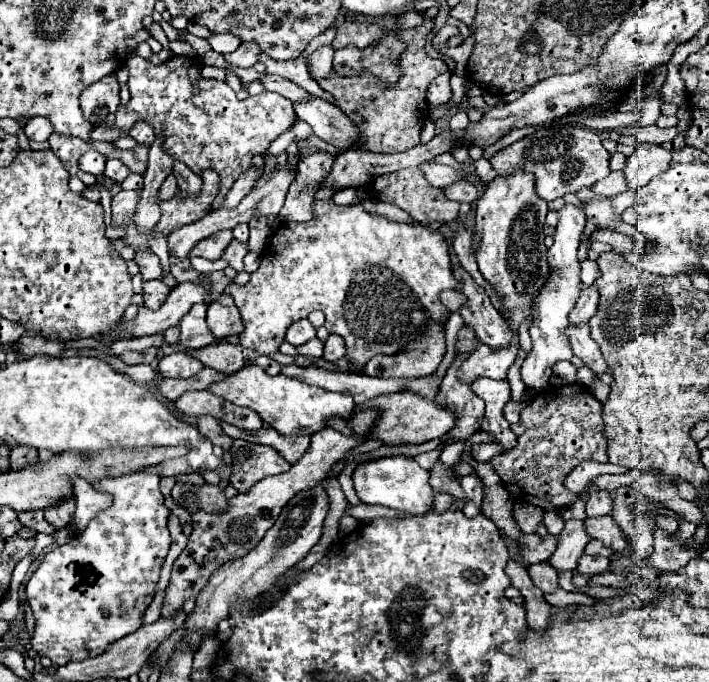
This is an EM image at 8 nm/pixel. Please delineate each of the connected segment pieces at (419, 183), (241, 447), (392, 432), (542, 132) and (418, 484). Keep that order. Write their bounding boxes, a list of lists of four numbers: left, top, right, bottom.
[[373,167,459,225],[231,439,291,493],[363,391,457,445],[489,125,609,201],[353,457,433,515]]

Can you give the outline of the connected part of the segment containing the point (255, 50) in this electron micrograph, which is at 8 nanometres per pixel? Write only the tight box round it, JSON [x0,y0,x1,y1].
[225,43,259,67]

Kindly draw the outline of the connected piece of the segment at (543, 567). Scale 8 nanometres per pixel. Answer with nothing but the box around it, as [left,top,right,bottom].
[529,563,559,593]

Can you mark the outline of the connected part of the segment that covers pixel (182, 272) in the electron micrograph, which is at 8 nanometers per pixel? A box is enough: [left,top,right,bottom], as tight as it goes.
[171,257,200,283]

